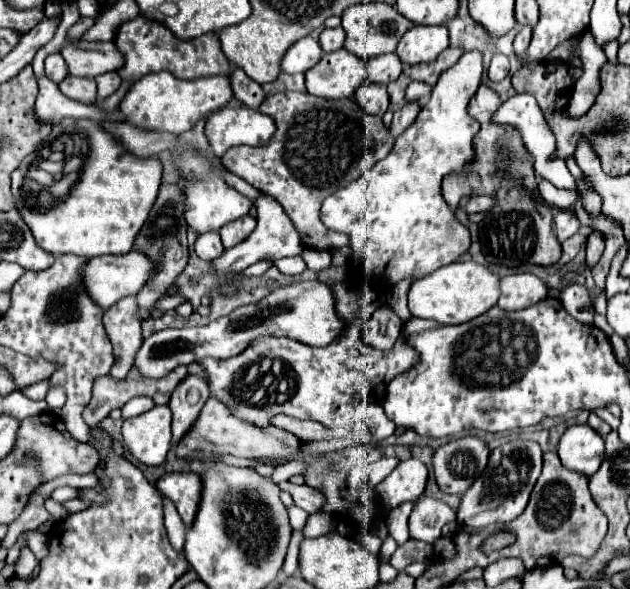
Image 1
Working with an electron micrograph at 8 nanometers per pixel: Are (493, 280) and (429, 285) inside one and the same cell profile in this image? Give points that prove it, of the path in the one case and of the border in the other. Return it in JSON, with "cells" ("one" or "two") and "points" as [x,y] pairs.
{"cells":"one","points":[[466,294],[430,286]]}

